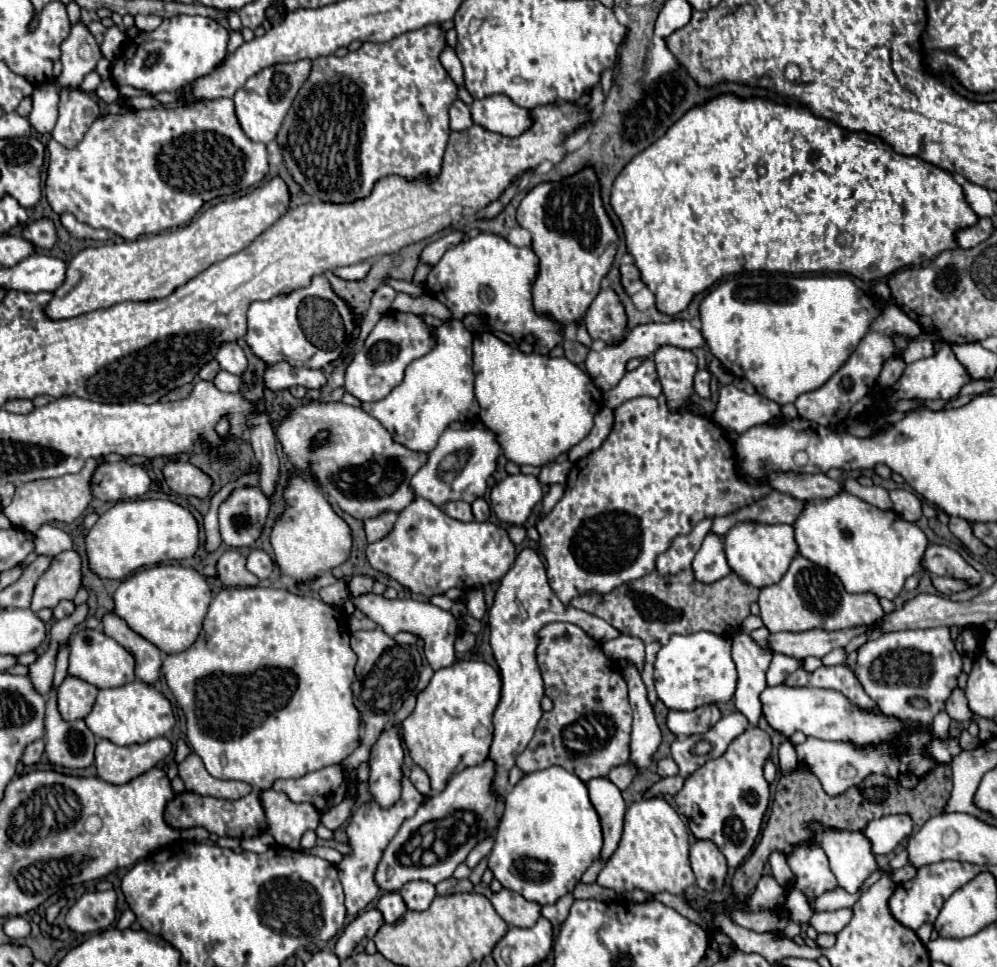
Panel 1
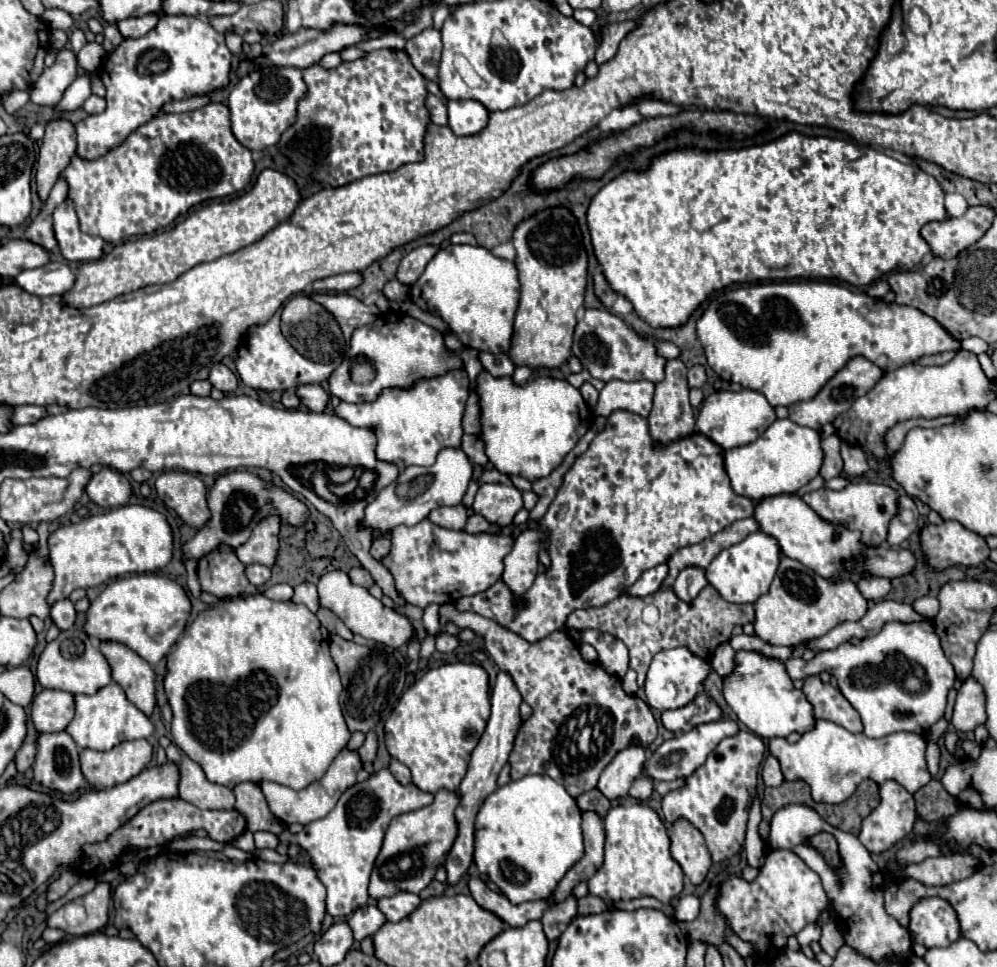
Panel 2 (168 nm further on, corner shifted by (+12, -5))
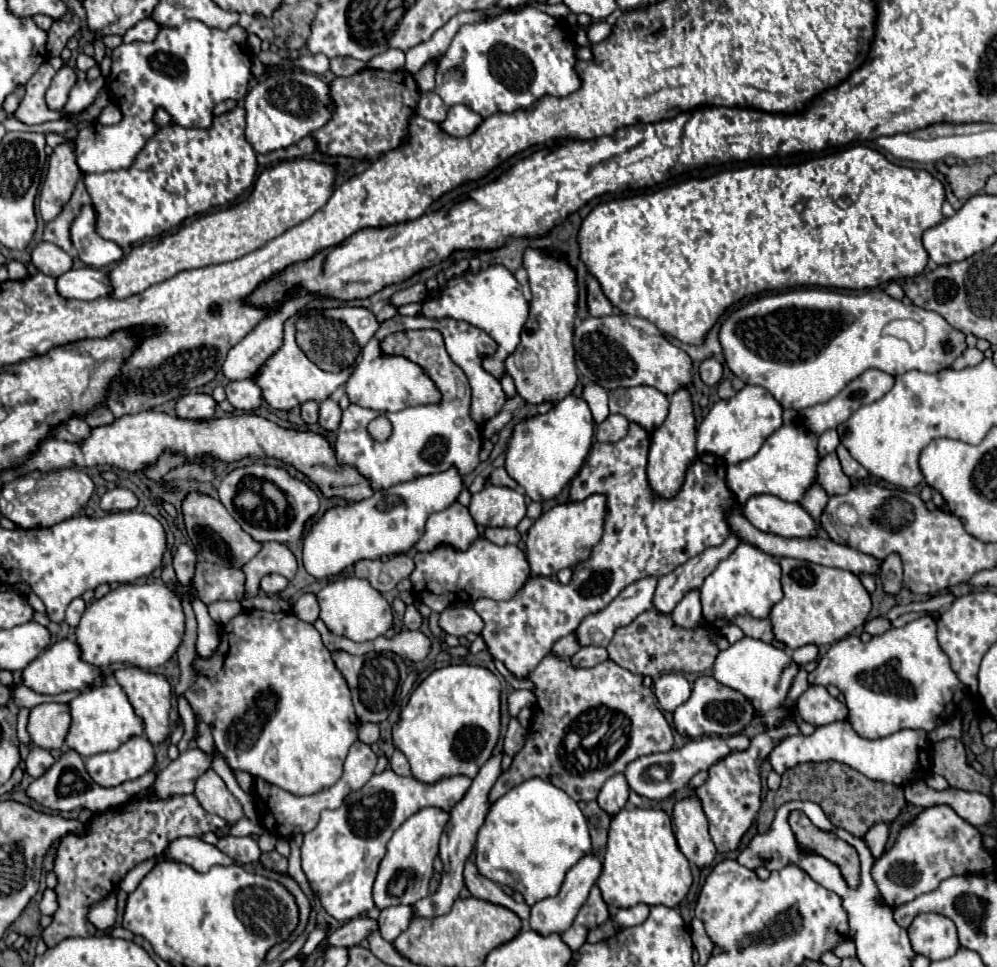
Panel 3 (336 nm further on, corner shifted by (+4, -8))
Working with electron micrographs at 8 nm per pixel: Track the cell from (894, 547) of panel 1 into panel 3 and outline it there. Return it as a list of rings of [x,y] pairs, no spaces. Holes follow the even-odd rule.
[[[770,494],[750,498],[744,504],[744,514],[754,528],[782,538],[816,538],[820,534],[820,524],[800,502],[786,502]]]

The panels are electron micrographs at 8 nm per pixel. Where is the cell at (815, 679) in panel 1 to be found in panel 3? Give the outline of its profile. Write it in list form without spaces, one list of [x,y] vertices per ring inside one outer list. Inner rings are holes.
[[[810,686],[800,698],[798,698],[798,716],[812,724],[812,726],[824,726],[828,722],[846,720],[848,708],[838,698],[830,696],[824,686]]]

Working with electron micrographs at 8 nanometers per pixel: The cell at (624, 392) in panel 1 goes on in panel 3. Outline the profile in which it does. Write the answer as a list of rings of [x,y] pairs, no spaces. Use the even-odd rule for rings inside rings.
[[[652,386],[610,390],[610,414],[622,414],[644,430],[656,430],[668,416],[668,396]]]

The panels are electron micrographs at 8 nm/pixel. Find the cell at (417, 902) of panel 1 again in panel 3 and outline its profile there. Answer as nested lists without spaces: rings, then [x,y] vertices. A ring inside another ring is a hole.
[[[390,906],[380,912],[378,926],[384,940],[394,942],[396,936],[400,936],[412,922],[414,908],[412,906]]]

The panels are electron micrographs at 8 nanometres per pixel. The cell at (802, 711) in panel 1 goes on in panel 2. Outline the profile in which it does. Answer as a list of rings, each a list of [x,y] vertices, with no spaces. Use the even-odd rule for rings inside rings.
[[[736,651],[734,671],[722,679],[722,687],[726,703],[758,737],[788,737],[792,731],[806,733],[814,727],[812,705],[802,691],[794,689],[790,675],[784,671],[784,663],[778,659],[764,657],[758,651]]]

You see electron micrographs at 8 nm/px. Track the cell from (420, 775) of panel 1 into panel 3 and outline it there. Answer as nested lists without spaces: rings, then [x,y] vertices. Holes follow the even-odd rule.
[[[394,750],[392,758],[390,758],[390,768],[398,774],[398,776],[410,776],[410,764],[406,760],[406,756],[400,750]]]

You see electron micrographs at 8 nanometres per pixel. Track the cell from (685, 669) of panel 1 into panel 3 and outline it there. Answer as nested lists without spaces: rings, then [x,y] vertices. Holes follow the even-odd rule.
[[[680,672],[662,674],[654,682],[654,694],[658,698],[658,704],[666,712],[674,712],[680,704],[684,704],[692,694],[692,684],[684,678]]]

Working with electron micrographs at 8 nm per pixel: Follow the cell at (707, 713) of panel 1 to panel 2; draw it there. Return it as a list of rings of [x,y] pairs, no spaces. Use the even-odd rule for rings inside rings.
[[[698,693],[696,699],[684,707],[678,709],[670,709],[662,713],[662,723],[668,731],[690,731],[692,727],[700,725],[700,723],[710,723],[710,721],[718,721],[722,717],[722,709],[720,705],[706,693]]]

